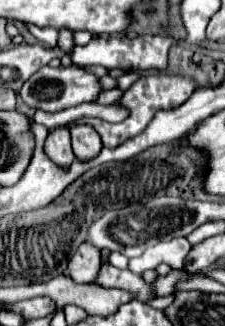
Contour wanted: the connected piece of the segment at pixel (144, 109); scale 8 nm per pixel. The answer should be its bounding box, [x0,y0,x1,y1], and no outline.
[67,76,195,148]

